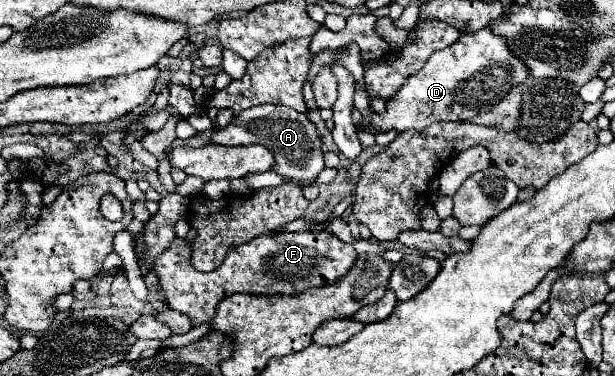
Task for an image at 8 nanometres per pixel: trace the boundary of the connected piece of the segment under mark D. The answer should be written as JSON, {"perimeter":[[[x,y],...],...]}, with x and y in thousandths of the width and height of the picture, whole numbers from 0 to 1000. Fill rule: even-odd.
{"perimeter":[[[780,77],[771,93],[751,93],[741,114],[735,114],[732,125],[709,136],[699,146],[699,157],[693,162],[693,173],[670,205],[660,210],[660,221],[650,231],[650,242],[631,269],[628,279],[628,301],[615,306],[608,301],[602,316],[605,348],[634,348],[644,343],[647,354],[673,343],[673,348],[686,348],[696,332],[702,332],[706,322],[761,322],[780,301],[797,295],[813,263],[820,263],[833,231],[852,221],[862,205],[859,173],[836,146],[836,136],[826,125],[823,98],[816,93],[803,93],[800,77]]]}

